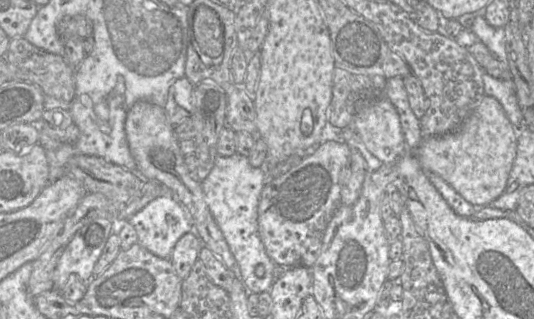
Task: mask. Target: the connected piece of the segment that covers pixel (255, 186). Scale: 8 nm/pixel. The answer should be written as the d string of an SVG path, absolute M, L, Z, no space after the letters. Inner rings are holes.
M235 153L229 157L217 155L213 168L201 183L208 208L239 265L240 279L248 292L256 294L269 292L275 280L276 264L266 253L258 226L258 204L267 180L264 168L251 166L247 157ZM257 265L265 268L262 277L255 274Z

